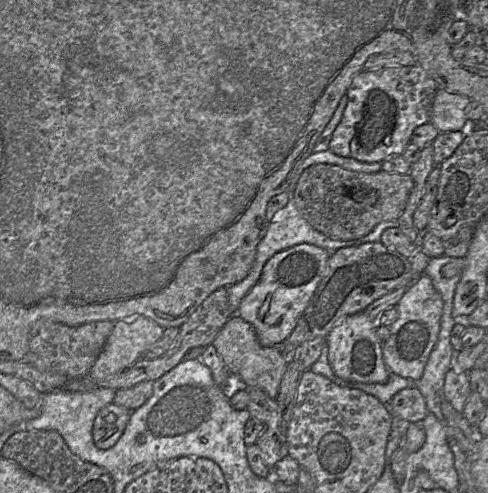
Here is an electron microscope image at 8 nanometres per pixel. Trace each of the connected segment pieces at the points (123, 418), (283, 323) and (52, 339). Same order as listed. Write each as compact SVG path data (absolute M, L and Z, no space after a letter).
M114 403L103 407L98 412L92 429L96 447L102 450L113 447L122 436L132 411Z
M307 243L275 253L263 266L258 282L243 297L236 314L252 325L263 347L281 346L312 299L330 252Z
M40 319L30 331L29 350L24 362L40 371L64 374L70 378L84 378L103 350L113 326L114 323L110 321L96 321L72 327Z

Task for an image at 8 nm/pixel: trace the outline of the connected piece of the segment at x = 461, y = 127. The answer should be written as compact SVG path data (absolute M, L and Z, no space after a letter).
M438 88L432 102L430 123L440 133L466 132L470 126L465 114L469 102L470 99L466 96Z

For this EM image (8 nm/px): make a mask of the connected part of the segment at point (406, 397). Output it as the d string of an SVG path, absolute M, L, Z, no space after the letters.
M415 386L396 393L385 406L392 418L400 418L409 423L421 423L428 414L425 399Z

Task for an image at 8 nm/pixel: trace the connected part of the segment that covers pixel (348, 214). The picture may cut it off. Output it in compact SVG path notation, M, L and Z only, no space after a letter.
M333 164L305 168L294 189L295 206L317 231L334 240L356 240L370 233L380 222L397 220L403 212L413 180L409 174L346 170Z

